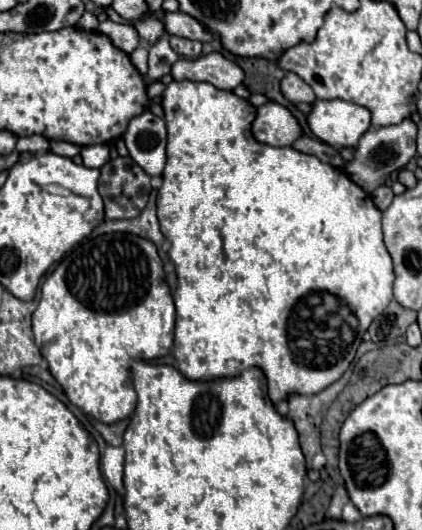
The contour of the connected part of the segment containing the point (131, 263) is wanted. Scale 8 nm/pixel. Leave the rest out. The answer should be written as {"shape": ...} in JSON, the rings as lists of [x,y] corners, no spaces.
{"shape":[[[129,233],[89,237],[65,255],[65,259],[43,281],[41,293],[41,301],[33,313],[35,343],[67,399],[107,425],[129,417],[137,403],[129,379],[131,359],[151,361],[163,357],[169,353],[174,339],[175,306],[155,245],[149,239]]]}

